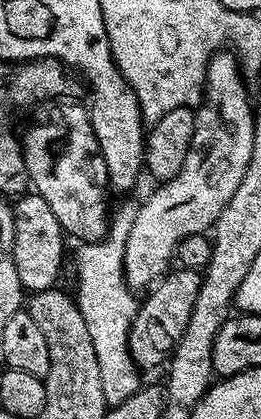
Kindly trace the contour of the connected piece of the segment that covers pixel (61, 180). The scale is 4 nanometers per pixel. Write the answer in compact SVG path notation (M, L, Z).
M63 100L52 105L47 114L47 122L39 122L21 134L21 145L25 156L25 168L34 193L40 194L49 204L57 224L61 224L64 235L77 238L80 243L99 242L107 235L109 227L109 207L103 199L103 190L91 171L91 157L96 157L99 145L91 127L91 111L79 100Z

